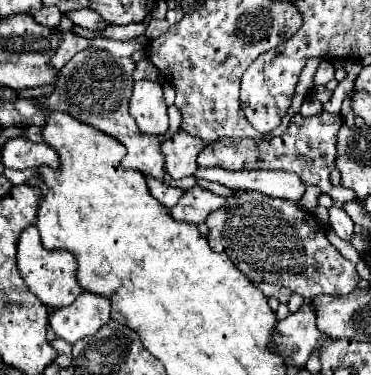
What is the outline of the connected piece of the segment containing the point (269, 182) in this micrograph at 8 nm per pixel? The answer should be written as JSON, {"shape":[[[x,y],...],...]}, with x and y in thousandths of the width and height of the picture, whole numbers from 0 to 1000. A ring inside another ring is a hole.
{"shape":[[[531,451],[531,477],[563,477],[623,504],[650,509],[698,509],[720,525],[779,531],[806,541],[822,515],[817,483],[795,461],[774,456],[606,456],[606,451]]]}

